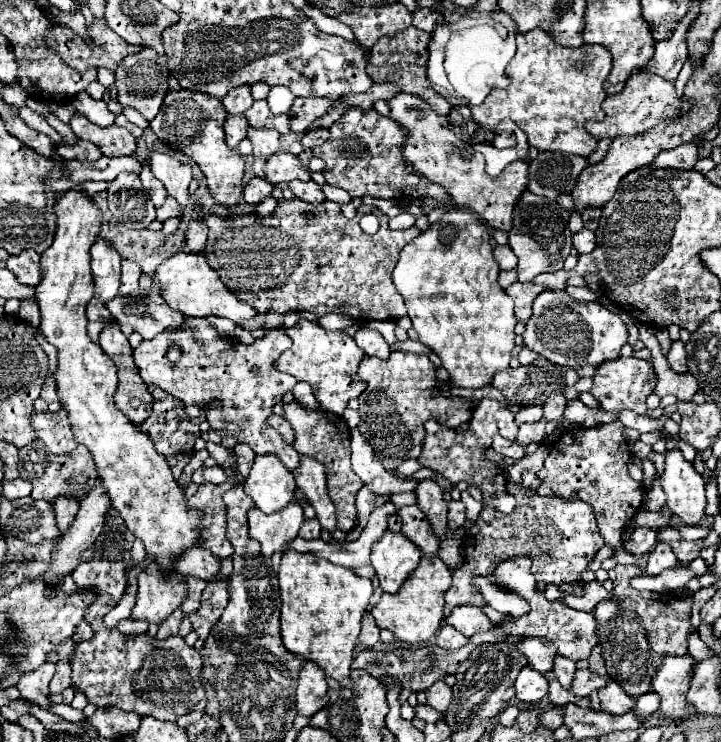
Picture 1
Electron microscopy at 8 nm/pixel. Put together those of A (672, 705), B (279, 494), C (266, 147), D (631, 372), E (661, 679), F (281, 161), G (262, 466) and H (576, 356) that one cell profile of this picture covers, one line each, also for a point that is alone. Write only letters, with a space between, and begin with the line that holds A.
A E
B G
C
D
F
H

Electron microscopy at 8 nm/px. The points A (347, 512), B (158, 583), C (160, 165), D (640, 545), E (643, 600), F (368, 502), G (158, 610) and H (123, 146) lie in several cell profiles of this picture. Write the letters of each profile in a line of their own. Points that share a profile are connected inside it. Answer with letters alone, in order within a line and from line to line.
A
B G
C
D
E
F
H

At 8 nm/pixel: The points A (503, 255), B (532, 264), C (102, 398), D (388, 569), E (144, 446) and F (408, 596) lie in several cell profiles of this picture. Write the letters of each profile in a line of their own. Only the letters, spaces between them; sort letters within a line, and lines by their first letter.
A
B
C E
D
F

